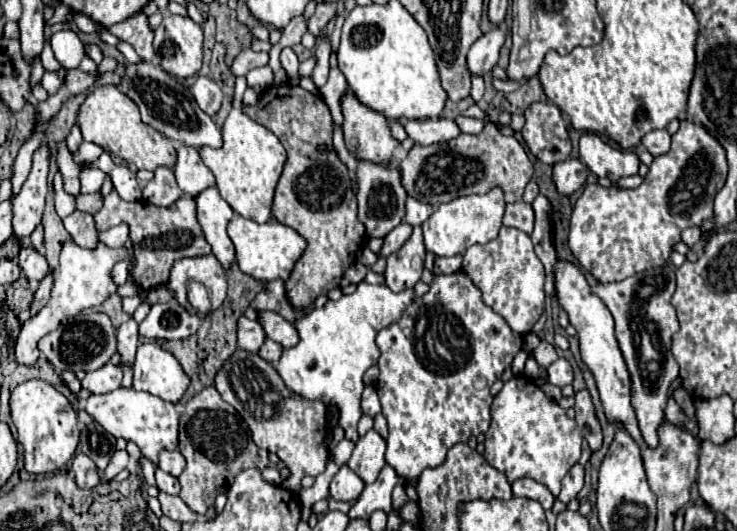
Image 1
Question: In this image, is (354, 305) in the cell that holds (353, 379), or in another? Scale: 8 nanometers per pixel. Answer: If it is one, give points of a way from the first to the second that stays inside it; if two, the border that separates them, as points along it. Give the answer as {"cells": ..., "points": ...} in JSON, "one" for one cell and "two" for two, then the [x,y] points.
{"cells":"one","points":[[340,348]]}

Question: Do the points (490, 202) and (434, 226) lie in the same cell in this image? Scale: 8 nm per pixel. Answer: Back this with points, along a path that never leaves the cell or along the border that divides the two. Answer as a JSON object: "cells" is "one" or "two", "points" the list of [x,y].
{"cells":"one","points":[[464,219]]}

